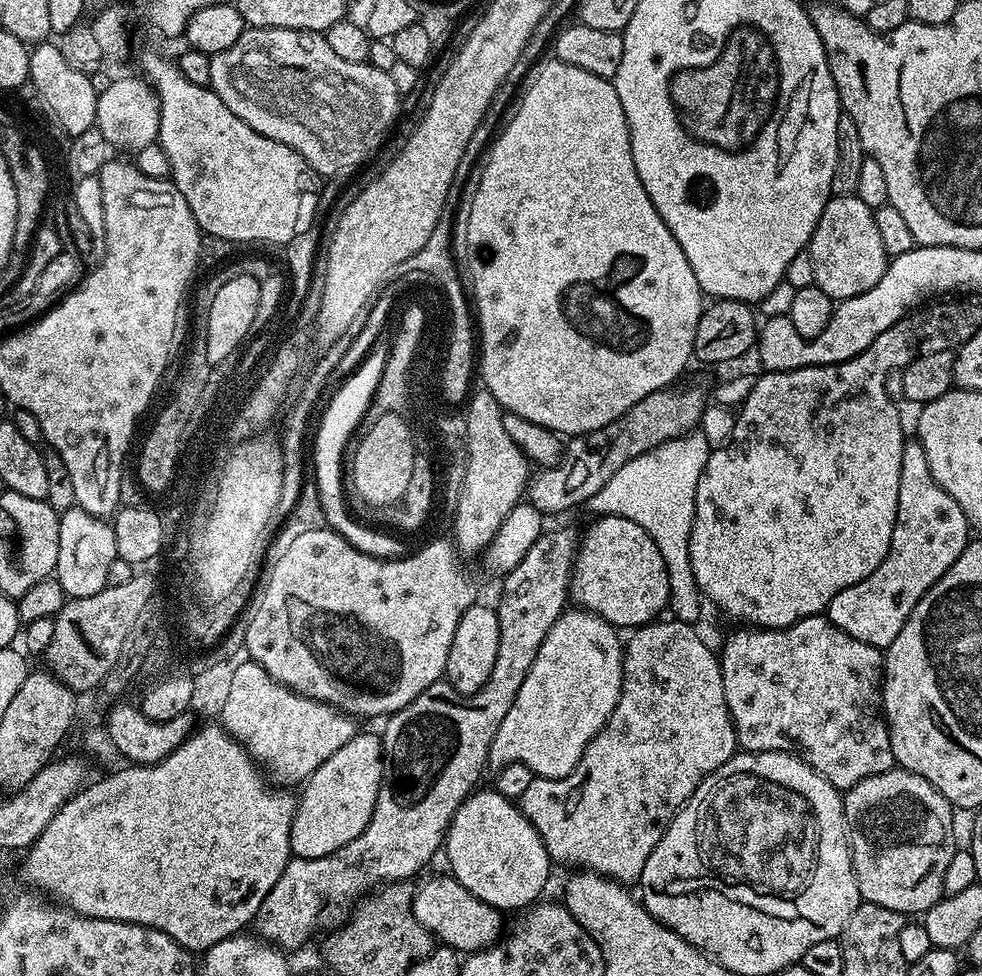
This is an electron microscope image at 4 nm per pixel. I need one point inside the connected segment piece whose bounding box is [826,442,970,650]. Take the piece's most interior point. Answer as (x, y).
(930, 533)

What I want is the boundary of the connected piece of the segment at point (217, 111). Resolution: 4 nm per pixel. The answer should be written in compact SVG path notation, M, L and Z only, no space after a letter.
M144 52L140 56L140 68L160 103L158 143L166 150L166 158L170 158L170 179L182 198L186 198L201 233L209 232L220 240L237 240L240 244L261 240L264 244L287 246L302 231L304 215L318 200L318 177L302 154L290 150L290 146L282 146L282 142L274 142L274 138L258 134L258 130L229 110L211 87L194 86L194 82L187 80L175 59L163 60L156 52Z

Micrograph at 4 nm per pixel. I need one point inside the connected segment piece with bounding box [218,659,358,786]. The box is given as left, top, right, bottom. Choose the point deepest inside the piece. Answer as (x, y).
(290, 735)

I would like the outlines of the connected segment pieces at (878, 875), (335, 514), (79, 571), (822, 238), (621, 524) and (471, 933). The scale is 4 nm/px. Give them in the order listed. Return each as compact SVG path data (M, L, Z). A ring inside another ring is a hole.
M899 766L888 772L862 778L843 793L844 823L848 830L848 846L852 849L852 869L863 903L886 906L886 910L905 914L923 914L944 895L946 866L958 850L956 832L952 829L953 805L939 788L930 786L926 778Z
M387 339L377 340L369 348L364 361L345 378L340 389L334 394L332 401L328 403L324 417L320 420L320 429L314 433L316 445L312 448L312 468L310 464L311 475L318 482L318 498L322 498L322 510L326 513L328 527L342 538L346 538L346 542L350 542L350 546L362 550L362 554L370 554L379 560L395 560L405 555L406 548L404 548L403 542L399 540L399 538L401 539L399 535L377 530L375 527L361 522L349 511L344 496L343 450L348 439L360 424L360 420L366 414L371 399L374 398L379 378L382 377L383 366L386 364L388 347L389 341Z
M80 507L59 513L58 562L54 578L62 586L65 597L90 598L108 587L110 565L118 559L114 546L114 530L107 519L90 514Z
M832 196L818 218L818 226L806 249L808 264L812 267L811 283L834 302L866 294L888 268L890 257L878 235L874 209L857 196Z
M601 515L579 537L576 560L572 564L572 578L568 582L571 603L577 609L601 616L617 630L635 630L641 624L651 624L667 609L670 598L670 578L666 574L666 562L654 546L654 538L642 530L630 518Z
M451 874L423 880L419 881L420 885L415 885L412 913L416 921L443 947L453 948L461 954L471 954L491 948L501 939L506 928L506 920L504 924L503 918L500 917L503 916L501 909L474 898L474 894L470 894L470 890L466 890L466 886L459 884Z

